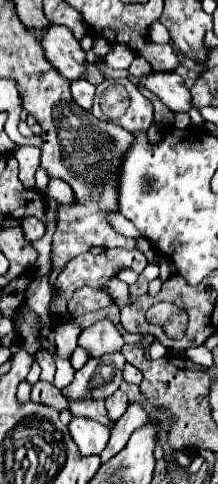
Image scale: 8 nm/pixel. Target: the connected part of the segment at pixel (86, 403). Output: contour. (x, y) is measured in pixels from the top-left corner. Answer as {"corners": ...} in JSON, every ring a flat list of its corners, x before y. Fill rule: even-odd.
{"corners":[[79,400,79,402,71,402,71,414,73,416,83,416,83,418,93,418,97,422,101,422,103,426,107,426,109,430,113,430,113,422,109,422,107,410,103,400]]}

